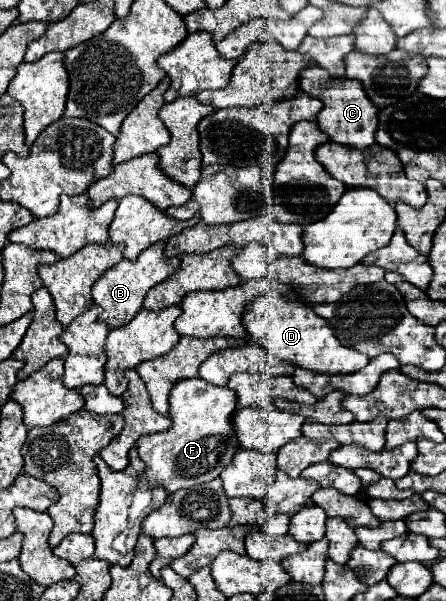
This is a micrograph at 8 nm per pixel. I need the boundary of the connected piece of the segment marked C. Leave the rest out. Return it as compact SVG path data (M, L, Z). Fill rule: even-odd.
M311 66L305 68L305 72L301 72L301 90L313 98L319 98L325 104L323 110L319 112L317 124L333 142L359 150L375 144L379 108L369 100L369 96L365 96L365 90L361 88L359 80L335 78L329 72L325 72L325 68Z

